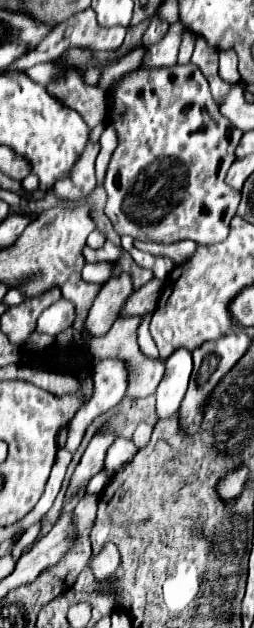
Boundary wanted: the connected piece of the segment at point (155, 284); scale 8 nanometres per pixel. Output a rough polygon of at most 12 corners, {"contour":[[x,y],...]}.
{"contour":[[153,277],[133,289],[119,309],[119,317],[137,317],[153,311],[163,281]]}

